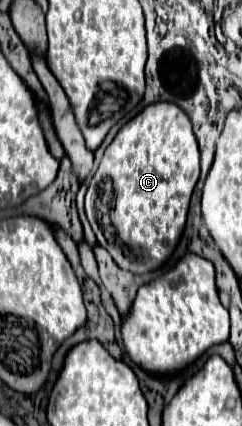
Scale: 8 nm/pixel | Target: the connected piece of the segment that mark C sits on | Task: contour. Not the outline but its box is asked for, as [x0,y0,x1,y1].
[91,103,199,275]

